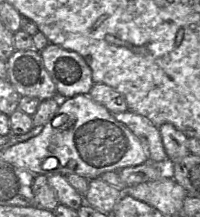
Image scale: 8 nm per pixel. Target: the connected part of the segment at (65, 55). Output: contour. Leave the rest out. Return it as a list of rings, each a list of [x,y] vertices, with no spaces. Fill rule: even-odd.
[[[48,44],[40,51],[43,64],[57,88],[58,99],[70,99],[77,95],[89,95],[93,86],[92,72],[82,56],[55,44]]]

